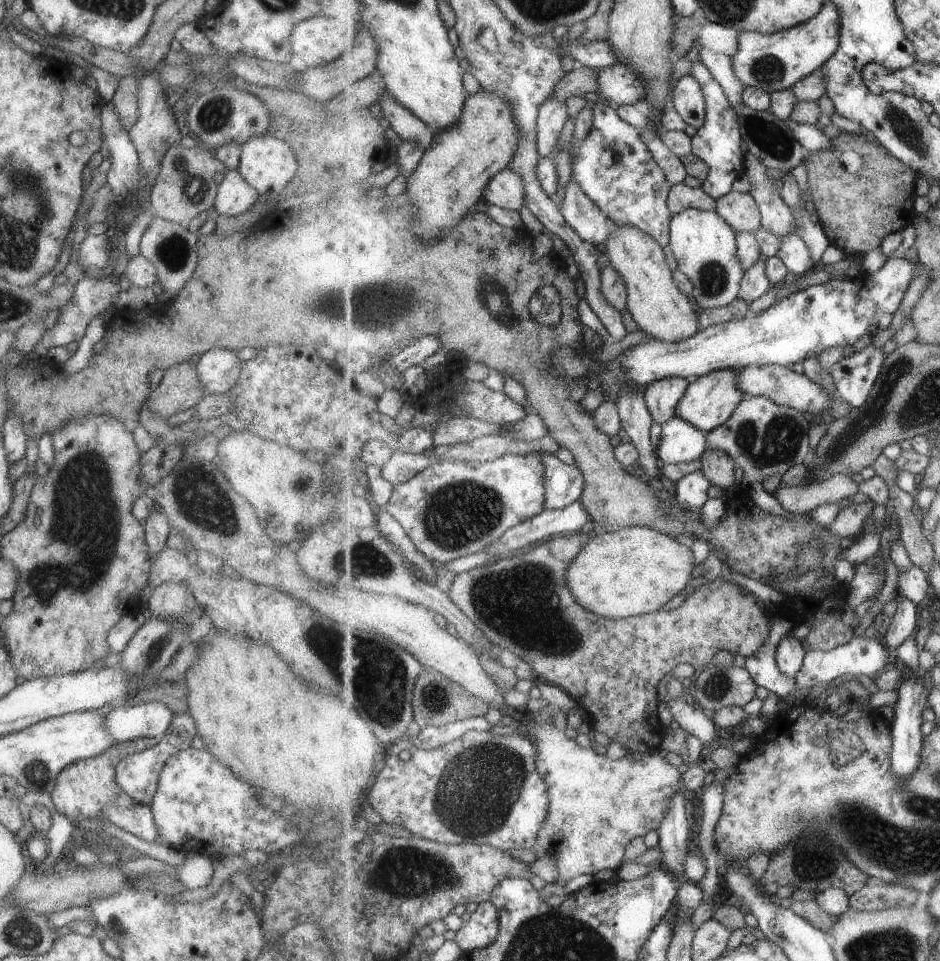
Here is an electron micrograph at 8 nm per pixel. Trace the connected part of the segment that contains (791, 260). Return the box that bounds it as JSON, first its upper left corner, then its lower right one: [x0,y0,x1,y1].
[778,233,822,276]

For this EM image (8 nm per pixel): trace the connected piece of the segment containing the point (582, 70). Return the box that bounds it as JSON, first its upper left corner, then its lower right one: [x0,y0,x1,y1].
[556,66,599,100]

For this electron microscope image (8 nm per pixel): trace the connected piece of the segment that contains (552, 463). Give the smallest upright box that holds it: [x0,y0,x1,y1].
[543,453,588,509]

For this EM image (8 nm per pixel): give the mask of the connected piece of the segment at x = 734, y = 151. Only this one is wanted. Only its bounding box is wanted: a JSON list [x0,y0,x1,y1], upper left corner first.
[691,61,747,199]

